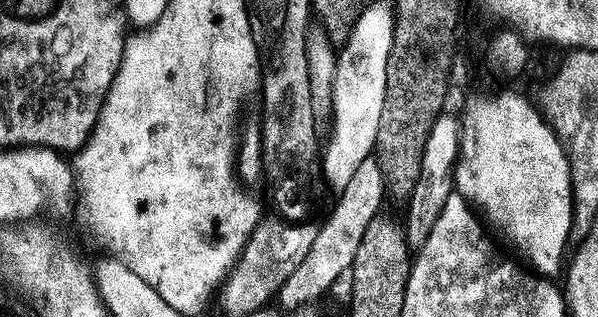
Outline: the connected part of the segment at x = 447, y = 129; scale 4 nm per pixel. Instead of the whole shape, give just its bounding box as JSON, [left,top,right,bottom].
[406,113,462,250]

